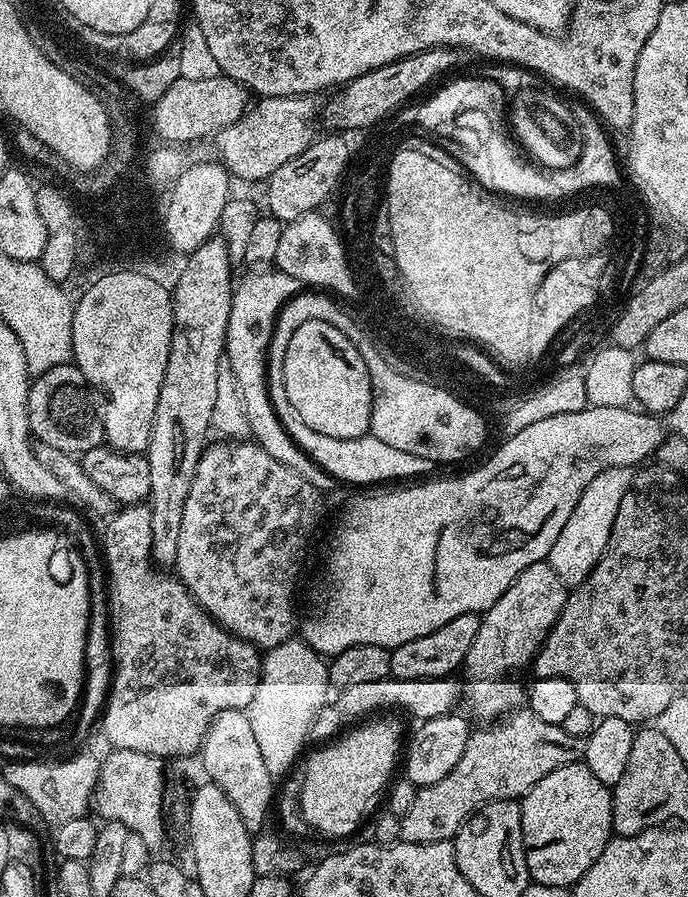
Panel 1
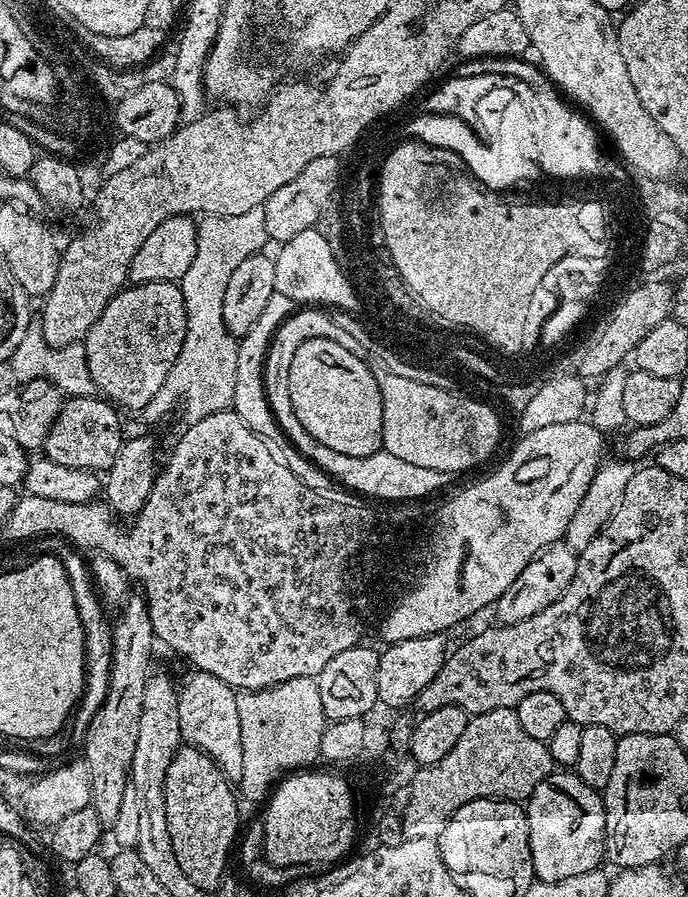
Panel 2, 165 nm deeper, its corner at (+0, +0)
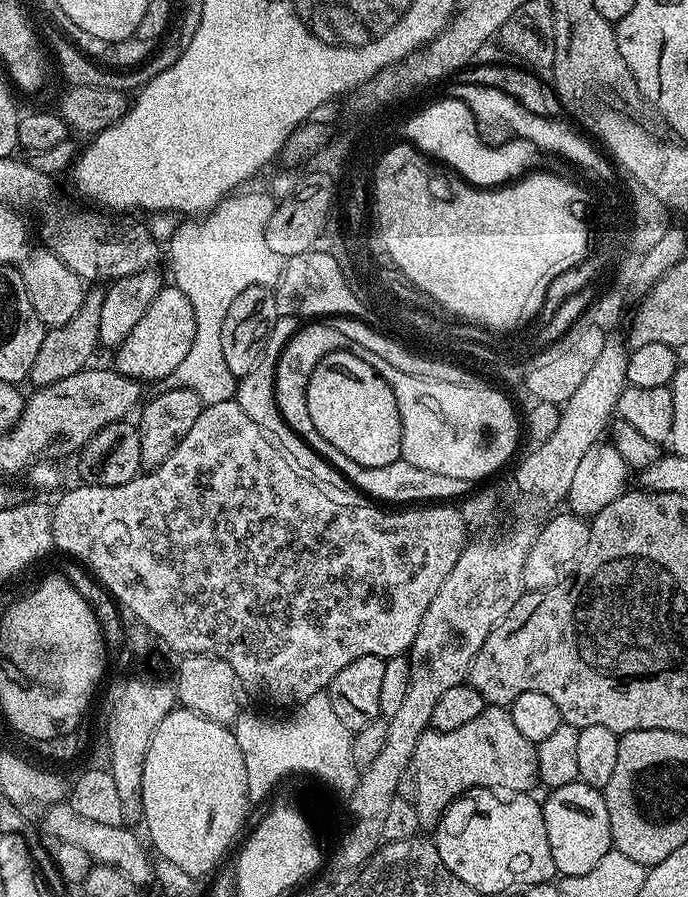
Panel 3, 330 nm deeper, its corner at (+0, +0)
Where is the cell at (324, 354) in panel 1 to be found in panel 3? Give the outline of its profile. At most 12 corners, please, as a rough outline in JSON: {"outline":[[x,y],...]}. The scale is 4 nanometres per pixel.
{"outline":[[353,352],[306,386],[310,422],[363,468],[401,459],[390,386]]}

